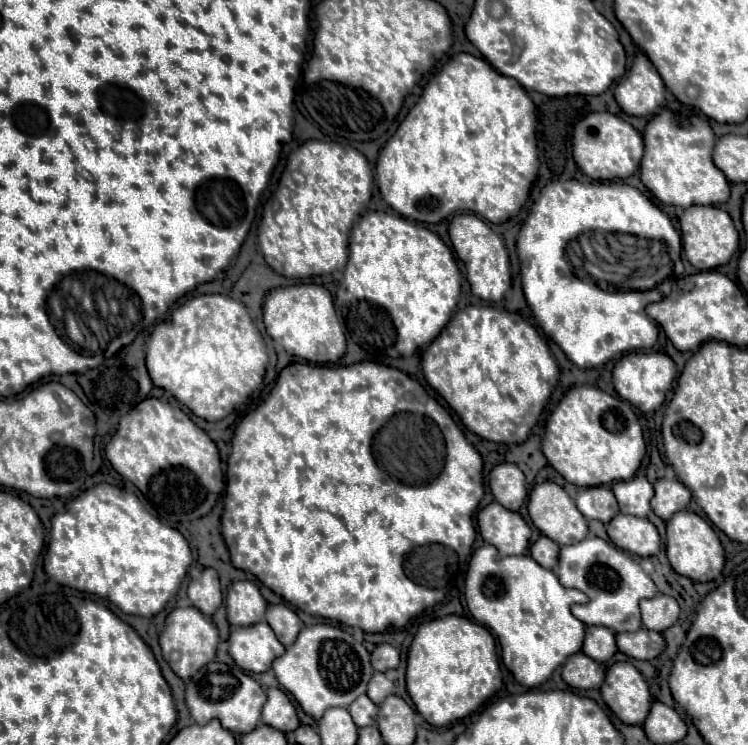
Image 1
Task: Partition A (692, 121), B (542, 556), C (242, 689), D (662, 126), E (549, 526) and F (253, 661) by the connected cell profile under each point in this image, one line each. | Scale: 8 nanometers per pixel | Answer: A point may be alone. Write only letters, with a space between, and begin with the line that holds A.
A D
B
C
E
F

